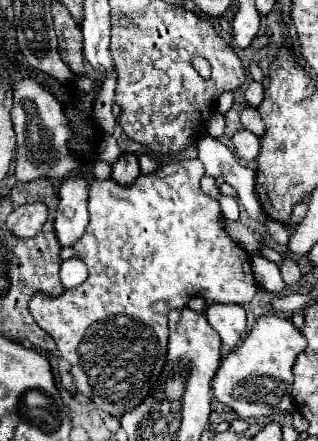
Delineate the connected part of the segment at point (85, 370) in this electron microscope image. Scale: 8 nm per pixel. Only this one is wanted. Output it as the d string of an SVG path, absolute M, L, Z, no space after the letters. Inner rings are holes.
M196 158L168 162L150 176L142 174L132 186L120 186L114 180L94 180L88 200L90 224L74 246L78 258L90 270L88 280L56 298L36 292L28 302L36 324L54 338L62 358L72 364L78 392L90 394L94 404L112 416L120 418L132 410L156 384L166 362L170 310L184 308L192 296L210 302L246 304L258 290L250 254L224 232L218 202L200 190L202 176L204 166Z

